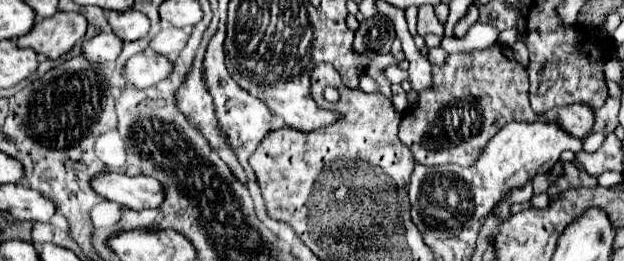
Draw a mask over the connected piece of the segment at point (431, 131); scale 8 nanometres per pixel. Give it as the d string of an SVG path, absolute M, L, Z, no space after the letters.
M493 44L491 48L483 52L469 52L469 54L453 54L447 56L447 62L443 68L433 68L433 90L425 90L419 94L419 110L405 112L399 124L399 140L413 152L417 164L425 166L437 166L437 164L457 164L457 166L469 166L477 156L481 156L481 148L501 130L505 124L517 120L517 122L557 122L561 124L569 134L577 138L589 136L593 124L595 124L595 112L587 104L567 104L565 108L543 112L543 116L537 116L533 108L529 106L529 84L527 84L527 70L513 58L511 50L501 44Z

